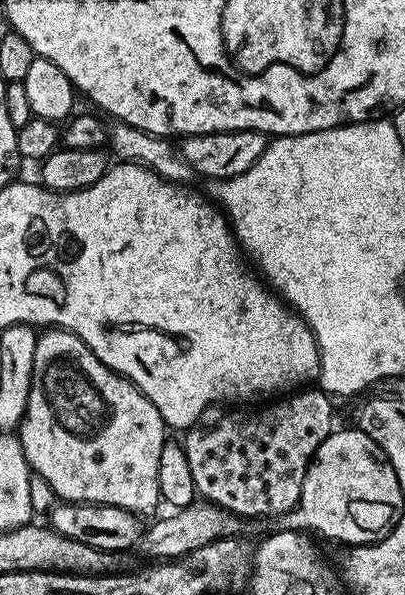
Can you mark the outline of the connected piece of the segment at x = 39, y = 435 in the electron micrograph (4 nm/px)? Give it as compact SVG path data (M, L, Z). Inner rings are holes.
M47 328L45 331L37 334L35 362L32 365L31 391L28 393L26 413L22 417L22 422L16 430L18 442L22 445L22 450L26 456L31 470L35 474L43 476L51 485L55 498L61 499L66 503L85 503L88 505L115 505L121 509L126 509L130 513L145 515L153 511L157 505L160 505L160 496L158 494L157 471L160 464L160 451L168 438L168 426L162 420L160 411L150 402L146 396L135 387L128 378L122 374L112 371L75 333L69 333L66 329Z

